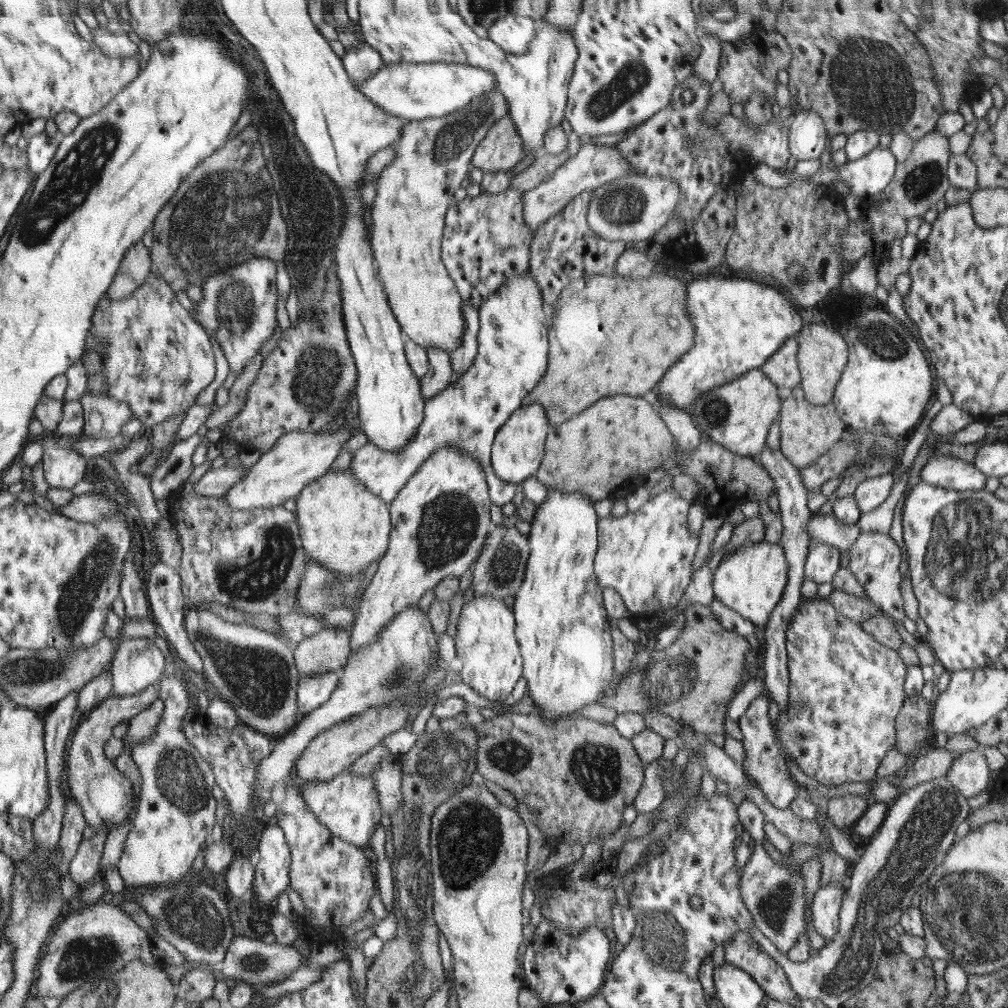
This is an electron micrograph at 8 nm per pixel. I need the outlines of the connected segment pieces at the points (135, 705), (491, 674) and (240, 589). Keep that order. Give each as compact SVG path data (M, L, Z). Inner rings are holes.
M159 681L132 696L120 698L110 696L89 711L87 715L79 718L75 724L74 734L72 734L68 752L64 758L66 768L64 768L65 786L63 788L67 798L74 797L76 803L82 805L86 824L90 823L96 832L102 826L109 828L110 832L112 827L122 823L130 813L130 807L134 803L132 782L126 776L122 776L122 772L116 768L116 764L112 760L106 758L104 745L113 736L113 730L117 724L128 723L133 716L146 710L159 696Z
M492 596L474 597L461 608L450 653L462 660L462 680L478 694L488 700L510 700L524 668L515 635L514 608L508 608L505 602Z
M187 481L169 500L169 511L183 548L178 571L185 598L191 599L194 604L198 604L198 601L221 602L245 612L275 616L301 611L297 588L309 558L299 535L298 516L294 512L289 512L282 505L235 510L223 498L199 496L195 492L194 482Z

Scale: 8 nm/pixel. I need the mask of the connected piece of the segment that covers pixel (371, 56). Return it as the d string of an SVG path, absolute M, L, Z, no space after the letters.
M366 44L346 52L342 59L353 84L370 78L384 65L381 53Z

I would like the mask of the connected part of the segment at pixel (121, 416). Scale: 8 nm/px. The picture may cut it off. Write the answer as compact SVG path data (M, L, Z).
M86 390L79 401L84 410L83 437L114 439L124 423L136 418L130 404L107 395L96 395Z

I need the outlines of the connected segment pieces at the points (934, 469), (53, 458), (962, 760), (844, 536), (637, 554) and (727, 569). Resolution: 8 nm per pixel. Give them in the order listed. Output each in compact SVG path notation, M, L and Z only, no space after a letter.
M944 454L929 458L921 472L921 478L927 484L954 491L983 490L987 483L987 477L974 464Z
M40 436L34 441L39 441L44 449L41 462L44 465L44 477L50 487L71 489L83 481L90 462L86 462L74 450L60 448L56 442L48 438Z
M982 748L963 751L945 776L967 799L980 794L988 786L990 767Z
M812 514L811 518L808 520L807 526L805 526L805 534L810 536L810 541L818 540L818 542L823 542L830 544L830 546L836 546L839 551L849 550L854 544L854 540L858 538L861 534L861 529L859 524L841 524L839 519L834 514Z
M666 490L634 513L600 520L595 574L604 589L614 589L623 597L629 614L654 615L658 609L667 610L682 601L700 548L700 534L688 533L690 505L674 490Z
M762 540L724 555L713 575L713 595L724 606L750 620L756 630L765 630L772 612L783 600L789 580L788 560L782 545Z

